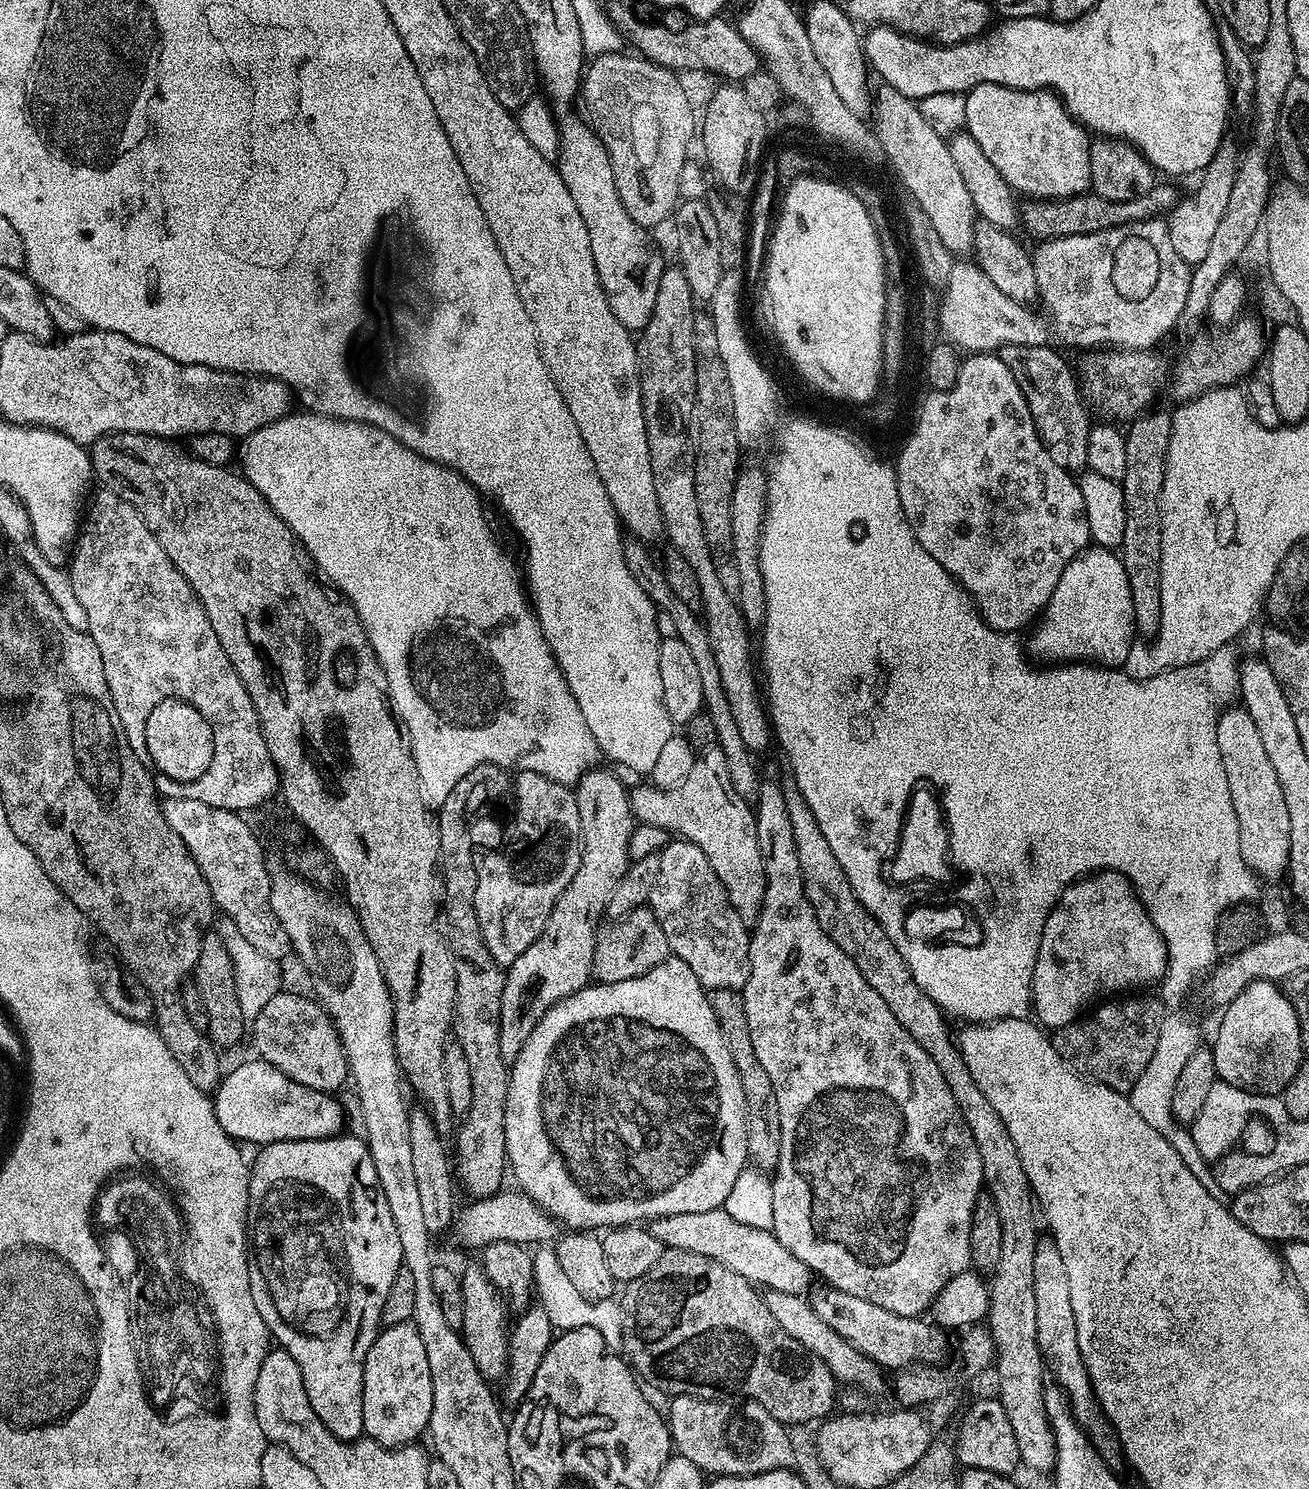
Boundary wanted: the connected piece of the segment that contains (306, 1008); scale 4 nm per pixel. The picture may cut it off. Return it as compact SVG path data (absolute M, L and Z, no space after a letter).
M288 990L274 994L274 998L266 1002L262 1014L251 1021L250 1040L252 1036L256 1043L255 1055L282 1070L286 1078L302 1082L302 1086L310 1086L310 1090L336 1094L344 1083L349 1083L348 1059L332 1017L309 996L299 996Z

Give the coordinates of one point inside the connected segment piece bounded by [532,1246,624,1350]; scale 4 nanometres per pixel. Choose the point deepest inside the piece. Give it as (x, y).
(567, 1310)

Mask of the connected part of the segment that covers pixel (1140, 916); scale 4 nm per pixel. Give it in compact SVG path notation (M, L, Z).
M1120 872L1089 874L1071 884L1052 907L1052 913L1046 917L1038 958L1034 962L1031 1011L1034 1016L1036 1012L1035 1019L1045 1029L1055 1030L1066 1026L1071 1020L1079 1020L1085 1009L1101 998L1127 993L1124 992L1127 988L1144 990L1147 984L1155 985L1164 979L1167 968L1166 942L1162 934L1158 934L1131 881Z

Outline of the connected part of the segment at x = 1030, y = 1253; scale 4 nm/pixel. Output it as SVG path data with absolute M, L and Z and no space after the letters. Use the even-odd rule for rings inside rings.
M785 783L783 789L786 814L790 814L790 831L794 834L794 846L798 848L798 866L802 866L806 898L810 898L810 906L814 906L818 926L822 926L822 930L826 930L826 934L830 934L830 938L834 938L834 942L854 958L854 966L862 970L862 978L882 994L886 1006L890 1006L894 1018L906 1026L914 1042L934 1058L934 1066L942 1070L942 1078L946 1078L946 1086L950 1086L950 1094L954 1094L978 1146L986 1192L994 1198L1002 1222L1002 1258L998 1258L996 1271L990 1276L990 1306L986 1317L986 1327L996 1345L994 1373L1000 1379L998 1399L1006 1410L1006 1418L1010 1418L1010 1426L1014 1426L1021 1465L1036 1472L1051 1473L1056 1466L1056 1443L1044 1409L1046 1365L1037 1346L1038 1306L1034 1298L1038 1208L1026 1170L1022 1170L1022 1158L1018 1158L1014 1138L1010 1138L1002 1118L998 1118L994 1106L986 1102L986 1094L982 1094L974 1078L970 1078L970 1070L966 1070L966 1062L960 1056L954 1032L948 1029L945 1013L930 999L926 990L914 982L908 961L902 958L900 951L894 950L895 942L886 938L883 923L874 919L866 906L862 906L858 894L854 894L842 866L838 866L838 858L834 858L834 850L830 850L830 842L826 842L822 830L818 830L818 822L795 783Z

